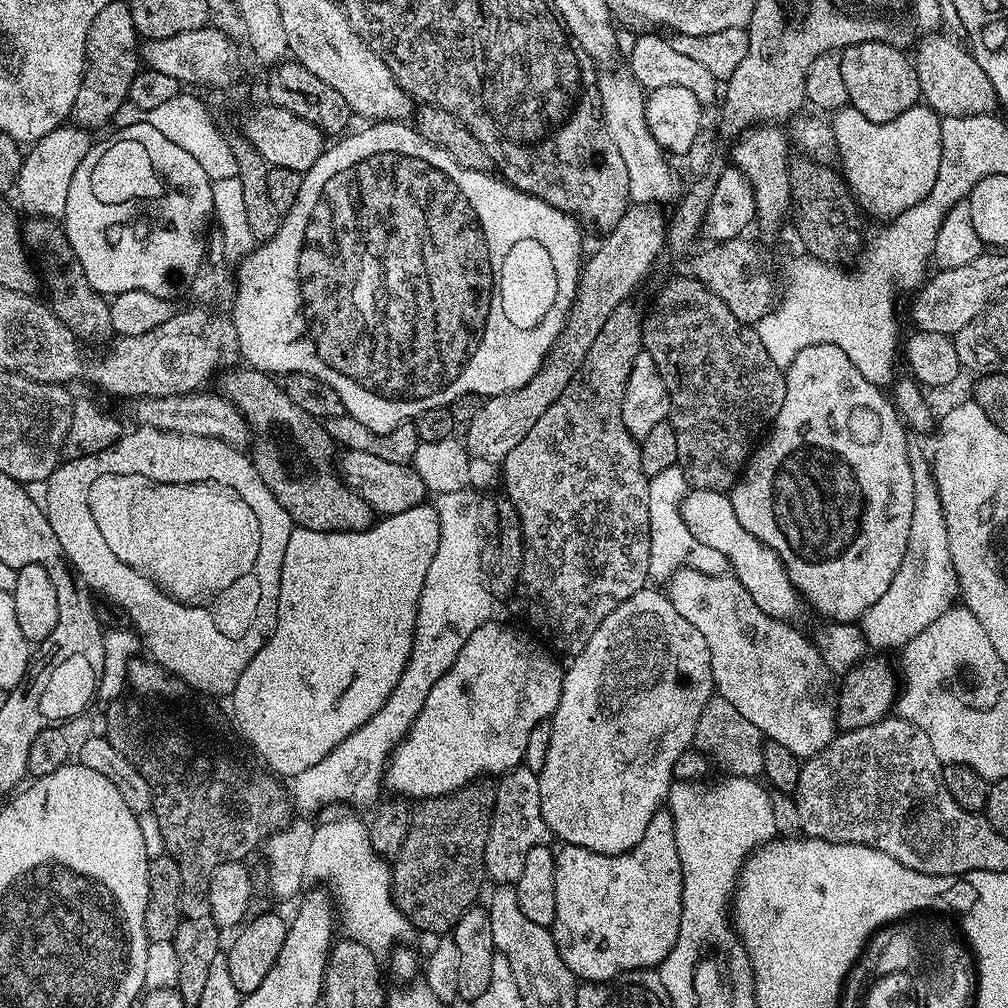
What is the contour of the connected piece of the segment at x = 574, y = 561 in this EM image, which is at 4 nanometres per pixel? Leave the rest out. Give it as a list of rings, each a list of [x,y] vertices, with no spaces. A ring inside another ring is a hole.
[[[632,298],[624,300],[614,309],[614,314],[610,314],[610,318],[606,318],[598,338],[594,338],[590,351],[587,352],[586,358],[582,362],[578,374],[574,374],[574,378],[570,378],[570,386],[566,386],[566,390],[562,390],[562,394],[558,394],[554,406],[550,406],[550,410],[546,410],[546,414],[542,414],[542,418],[538,418],[538,422],[534,422],[533,428],[530,429],[530,434],[526,434],[526,438],[522,438],[522,442],[518,442],[518,446],[514,446],[514,450],[510,450],[510,454],[506,454],[502,461],[503,495],[512,504],[513,510],[517,512],[517,516],[521,520],[524,545],[528,547],[527,563],[524,566],[526,587],[520,589],[524,606],[528,608],[528,616],[530,616],[532,623],[539,628],[544,628],[544,630],[558,630],[556,632],[558,638],[564,644],[570,644],[570,646],[584,647],[594,634],[594,630],[598,630],[598,626],[602,626],[602,622],[606,617],[615,608],[622,606],[622,602],[626,602],[634,594],[641,592],[650,580],[648,575],[651,498],[650,486],[648,485],[649,476],[642,470],[642,458],[640,457],[640,446],[637,437],[632,436],[622,422],[622,394],[626,390],[626,382],[630,378],[630,370],[634,370],[634,358],[638,358],[638,354],[644,346],[646,308],[643,308],[640,304],[635,304],[634,301],[635,299]],[[540,602],[544,606],[542,612],[546,612],[542,616],[550,616],[546,608],[554,606],[554,610],[552,610],[554,618],[538,618],[540,616],[538,614]]]

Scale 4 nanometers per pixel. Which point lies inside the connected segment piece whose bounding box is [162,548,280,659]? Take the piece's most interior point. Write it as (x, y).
(246, 608)

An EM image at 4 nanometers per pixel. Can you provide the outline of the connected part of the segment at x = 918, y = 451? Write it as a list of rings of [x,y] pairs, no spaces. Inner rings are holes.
[[[907,431],[906,454],[914,483],[914,509],[910,524],[910,542],[899,572],[890,588],[866,610],[858,625],[871,649],[903,648],[917,637],[931,622],[955,607],[959,599],[960,583],[950,556],[949,534],[946,533],[945,514],[938,494],[935,471],[919,432]]]

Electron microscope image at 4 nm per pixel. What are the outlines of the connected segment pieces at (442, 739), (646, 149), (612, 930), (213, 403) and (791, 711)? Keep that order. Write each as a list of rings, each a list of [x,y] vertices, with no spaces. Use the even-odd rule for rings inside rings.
[[[489,622],[478,626],[478,630],[474,630],[474,634],[470,634],[470,638],[466,638],[466,646],[462,646],[462,650],[458,650],[458,658],[454,658],[454,666],[450,666],[450,670],[446,670],[446,674],[442,674],[442,678],[438,678],[438,682],[434,682],[434,690],[430,690],[425,705],[422,706],[418,718],[414,720],[414,726],[406,733],[404,741],[392,751],[392,758],[388,761],[386,769],[386,784],[387,787],[390,786],[397,792],[395,794],[397,797],[409,796],[412,802],[429,800],[435,796],[445,796],[451,792],[457,792],[459,788],[467,788],[469,784],[479,781],[481,778],[492,778],[488,776],[499,778],[505,772],[521,767],[526,754],[526,742],[530,742],[530,730],[534,730],[534,726],[545,723],[556,712],[565,674],[562,664],[560,668],[559,662],[555,660],[557,657],[551,651],[541,647],[531,635],[525,634],[523,631],[516,631],[507,623],[506,625],[496,623]]]
[[[612,72],[608,76],[601,75],[598,80],[600,92],[600,113],[607,134],[614,141],[614,146],[622,155],[626,165],[629,199],[638,206],[660,204],[662,200],[673,201],[680,194],[674,174],[668,164],[669,157],[662,149],[646,126],[645,93],[640,84],[633,79],[631,73]],[[668,159],[668,160],[667,160]]]
[[[671,811],[656,812],[654,818],[650,820],[650,826],[646,826],[646,834],[642,834],[642,842],[638,842],[638,846],[617,856],[591,852],[573,844],[564,844],[561,849],[556,852],[556,869],[554,870],[554,914],[556,917],[551,929],[554,942],[558,946],[558,954],[562,954],[562,962],[566,962],[566,966],[575,974],[577,981],[593,984],[600,984],[603,980],[613,980],[623,972],[655,969],[670,954],[678,938],[682,918],[682,882],[684,879],[682,878],[682,862],[678,858],[678,850],[674,842],[674,818]]]
[[[201,390],[188,396],[141,396],[133,399],[132,416],[141,428],[157,428],[177,432],[183,436],[197,436],[220,440],[234,448],[243,449],[249,443],[250,433],[244,416],[227,396]]]
[[[680,568],[667,581],[666,595],[674,610],[678,610],[678,614],[682,614],[682,618],[697,628],[702,638],[706,638],[715,691],[723,700],[730,702],[730,706],[734,706],[742,718],[754,722],[765,738],[786,746],[791,754],[799,758],[813,756],[830,746],[838,734],[838,696],[834,684],[832,688],[834,675],[811,639],[805,639],[792,628],[794,626],[791,623],[776,620],[760,610],[754,598],[750,598],[746,592],[746,586],[742,586],[742,582],[738,582],[731,574],[711,576],[693,568]]]

